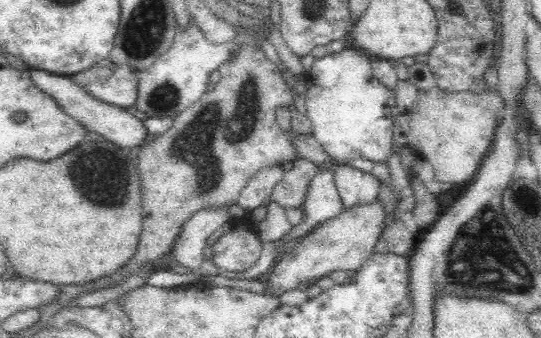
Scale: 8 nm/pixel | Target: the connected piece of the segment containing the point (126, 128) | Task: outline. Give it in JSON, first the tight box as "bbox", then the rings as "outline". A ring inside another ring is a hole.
{"bbox":[29,68,148,148],"outline":[[[29,68],[32,83],[46,92],[49,96],[52,96],[57,104],[66,112],[69,116],[72,116],[75,120],[79,121],[87,130],[101,134],[105,138],[121,148],[139,148],[143,145],[143,141],[148,135],[147,129],[143,126],[143,121],[137,119],[131,113],[125,111],[125,109],[97,100],[94,96],[87,93],[85,89],[81,88],[78,84],[75,84],[69,76],[56,75],[52,72],[47,72],[41,69]]]}

